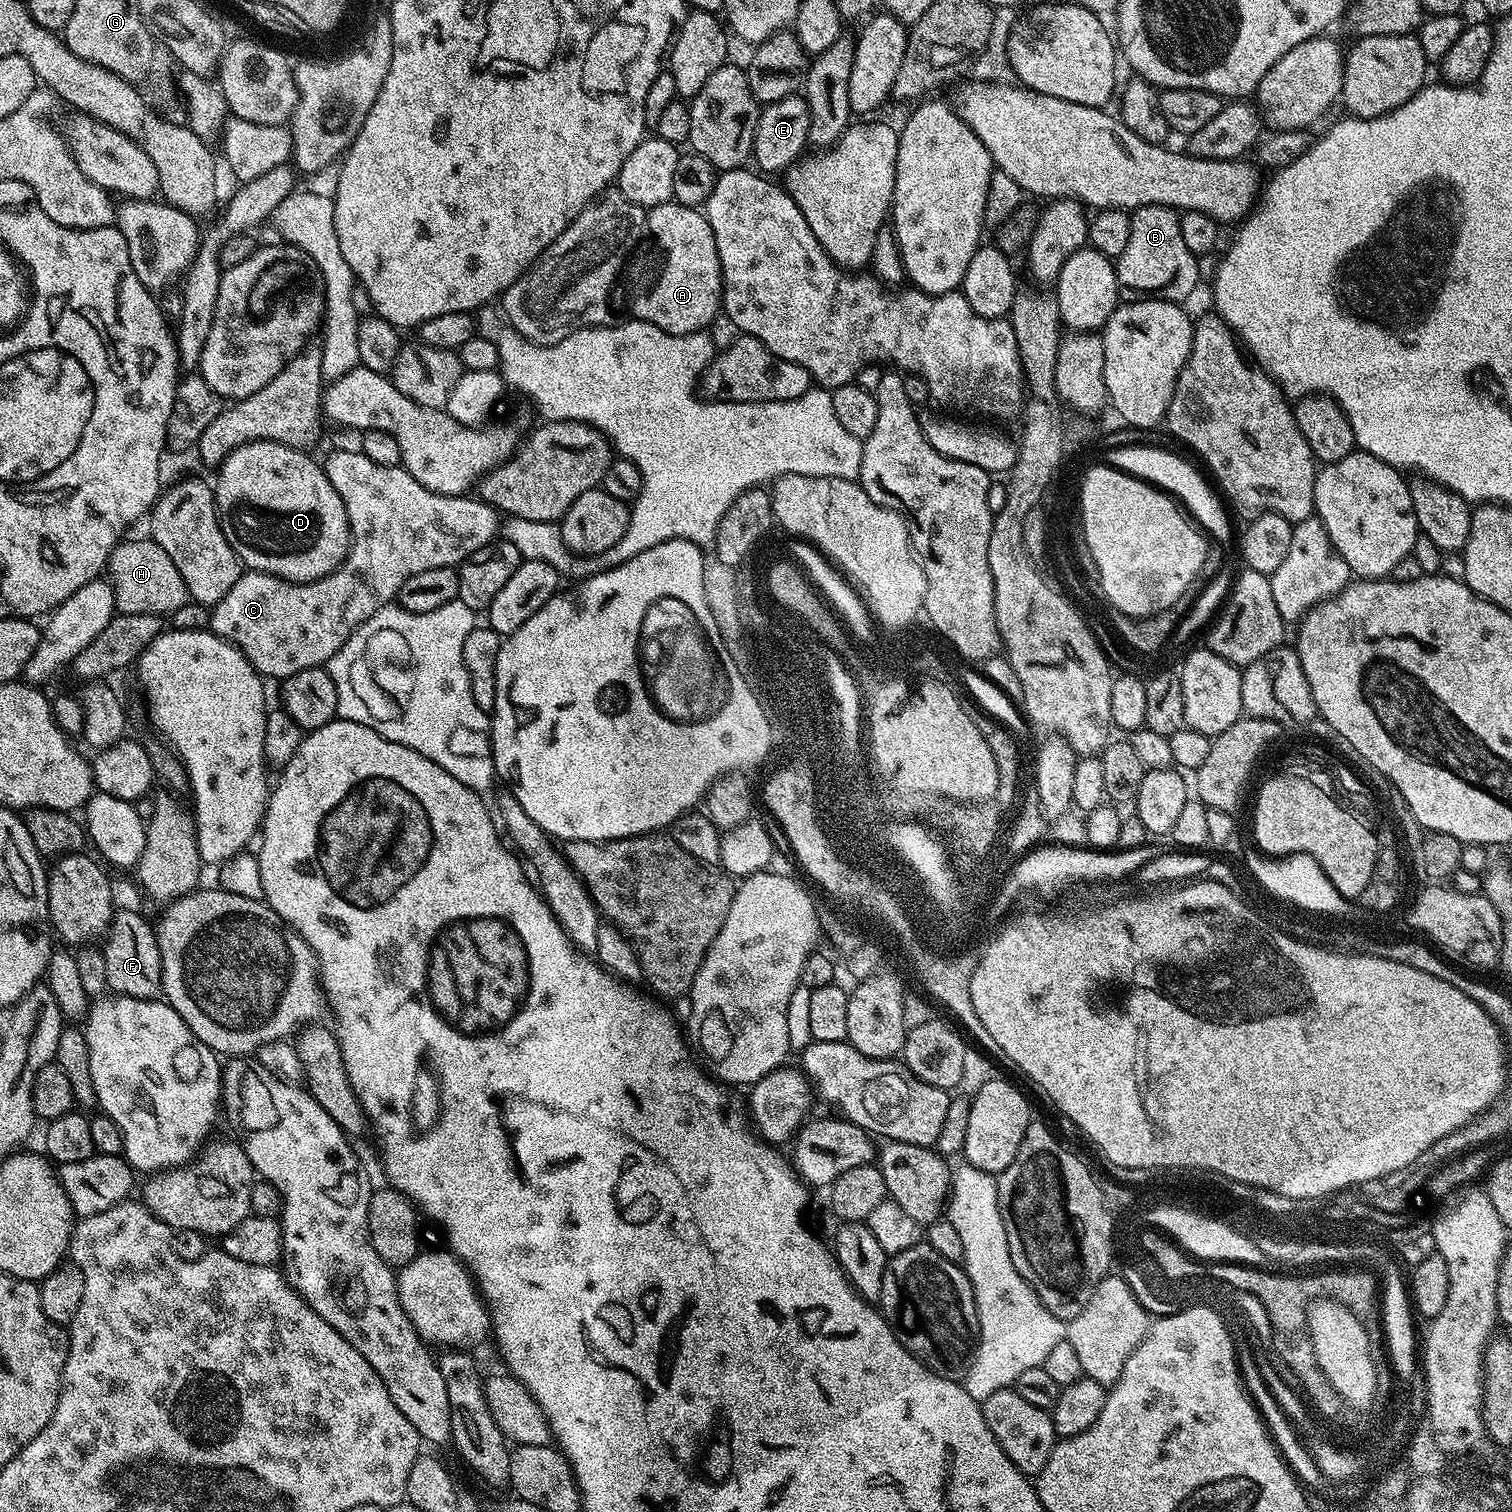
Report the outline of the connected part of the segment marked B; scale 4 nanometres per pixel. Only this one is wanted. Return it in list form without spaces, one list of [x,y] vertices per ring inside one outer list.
[[[1151,204],[1135,209],[1131,213],[1130,242],[1126,250],[1115,257],[1116,281],[1120,287],[1119,299],[1124,302],[1134,300],[1170,300],[1184,302],[1196,288],[1200,280],[1198,258],[1186,250],[1182,239],[1179,215],[1173,209]]]

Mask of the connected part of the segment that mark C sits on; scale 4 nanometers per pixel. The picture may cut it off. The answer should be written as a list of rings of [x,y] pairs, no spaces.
[[[340,448],[322,460],[322,467],[346,506],[352,541],[348,543],[344,561],[329,576],[309,584],[290,582],[265,572],[245,571],[238,582],[226,590],[226,598],[219,600],[211,609],[210,631],[241,648],[261,676],[277,676],[280,682],[298,674],[298,670],[327,665],[328,660],[342,650],[350,634],[366,622],[366,618],[378,614],[378,610],[396,600],[406,578],[422,574],[422,570],[456,568],[466,557],[474,554],[474,550],[482,550],[482,546],[497,539],[502,528],[501,513],[486,501],[468,494],[434,494],[434,490],[426,490],[426,486],[422,486],[422,482],[413,478],[403,466],[378,466],[378,462],[370,462],[370,458],[359,450],[347,452]]]

